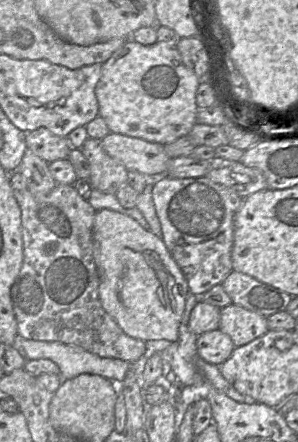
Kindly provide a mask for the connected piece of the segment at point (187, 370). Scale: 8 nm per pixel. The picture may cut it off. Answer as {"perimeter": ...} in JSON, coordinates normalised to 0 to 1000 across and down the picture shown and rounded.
{"perimeter":[[[634,661],[624,679],[621,701],[601,735],[601,765],[577,774],[554,792],[537,796],[547,817],[547,835],[577,837],[587,844],[591,862],[611,873],[668,880],[668,896],[688,903],[705,878],[721,878],[735,887],[755,891],[779,905],[799,912],[849,914],[859,907],[839,896],[809,894],[742,846],[735,828],[721,828],[685,817],[661,796],[661,758],[651,756],[631,740],[634,717],[644,699],[671,683],[671,670]]]}

